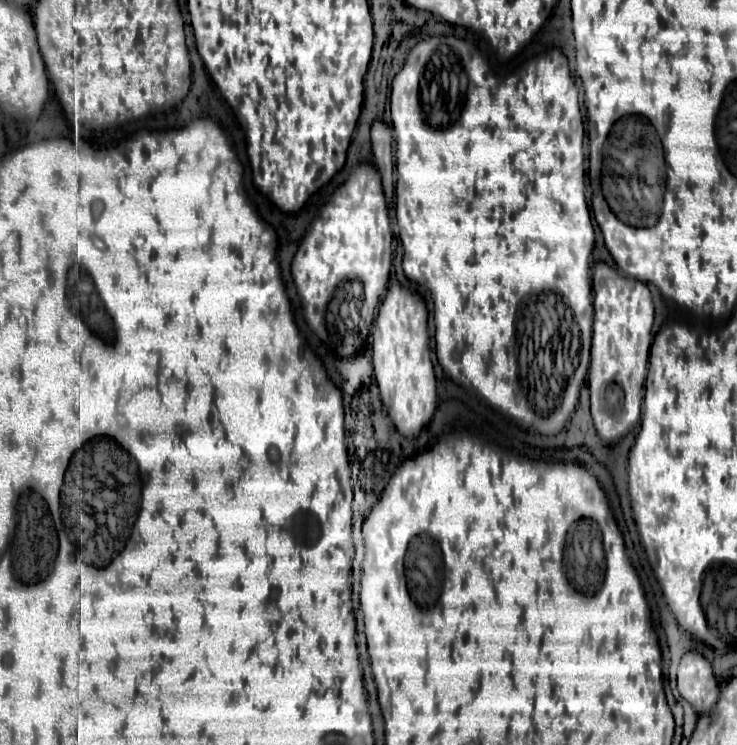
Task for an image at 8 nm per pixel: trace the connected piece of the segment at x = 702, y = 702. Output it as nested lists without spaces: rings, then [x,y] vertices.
[[[698,652],[682,656],[678,666],[678,692],[696,710],[696,714],[708,714],[718,700],[718,682],[712,666]]]

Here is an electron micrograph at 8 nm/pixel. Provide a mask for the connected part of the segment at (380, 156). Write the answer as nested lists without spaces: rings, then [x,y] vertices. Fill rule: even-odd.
[[[376,120],[372,126],[372,154],[374,166],[380,172],[386,200],[392,200],[394,194],[394,160],[392,160],[392,130],[382,120]]]

